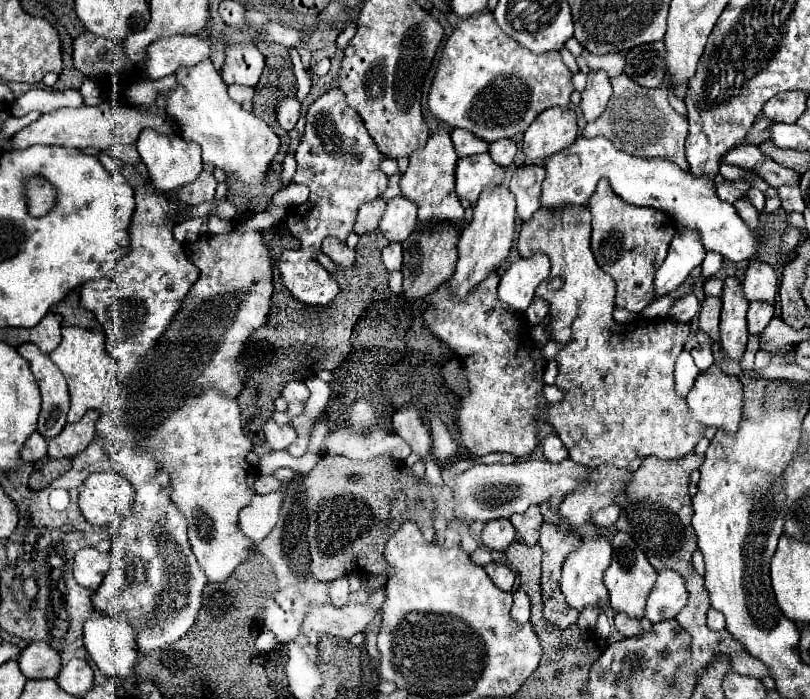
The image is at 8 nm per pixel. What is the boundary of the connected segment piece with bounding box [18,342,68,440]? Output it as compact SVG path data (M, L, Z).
M22 344L18 352L30 362L30 370L38 380L42 392L42 410L38 418L38 432L48 440L62 432L68 414L68 386L60 368L48 354L40 352L36 344Z

